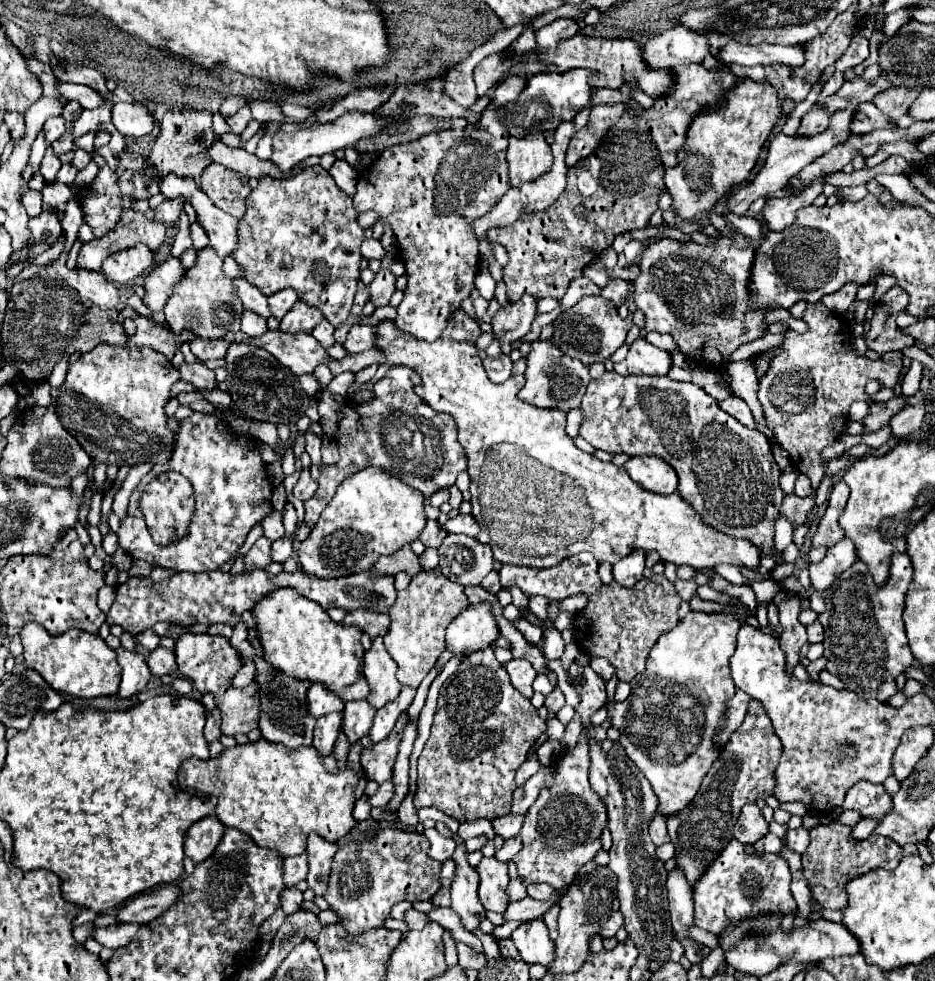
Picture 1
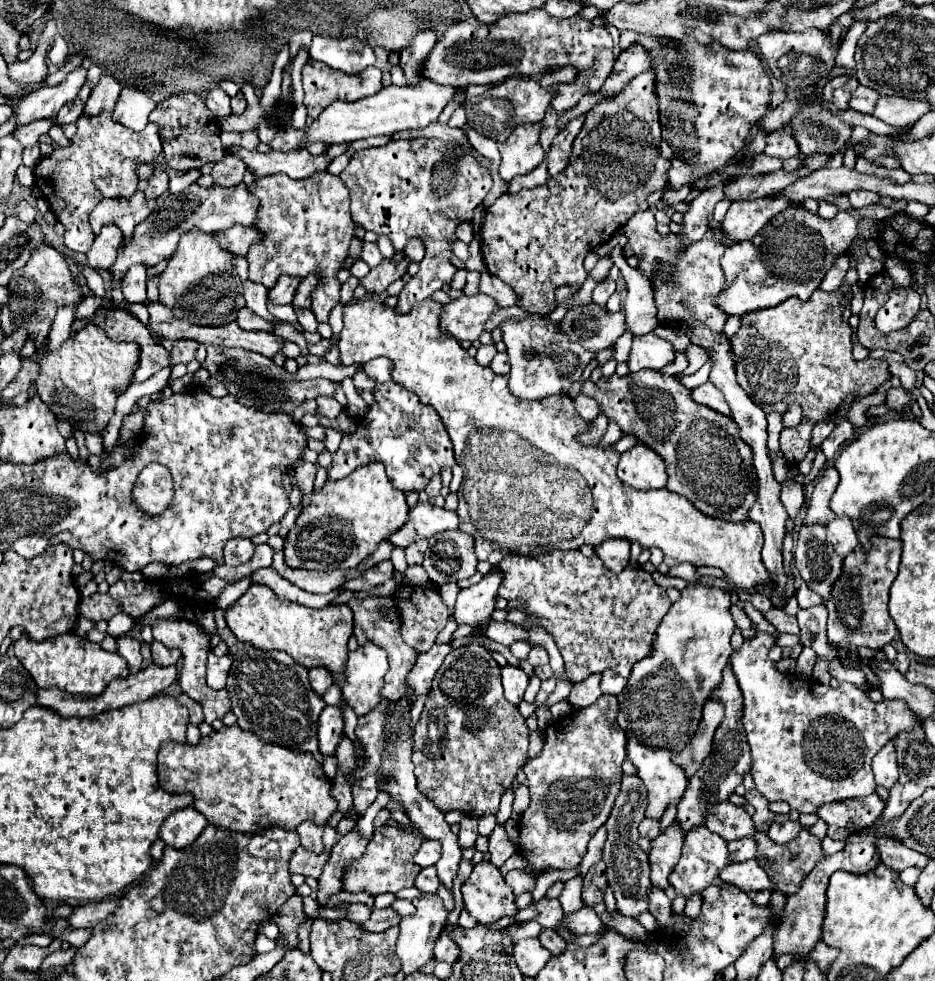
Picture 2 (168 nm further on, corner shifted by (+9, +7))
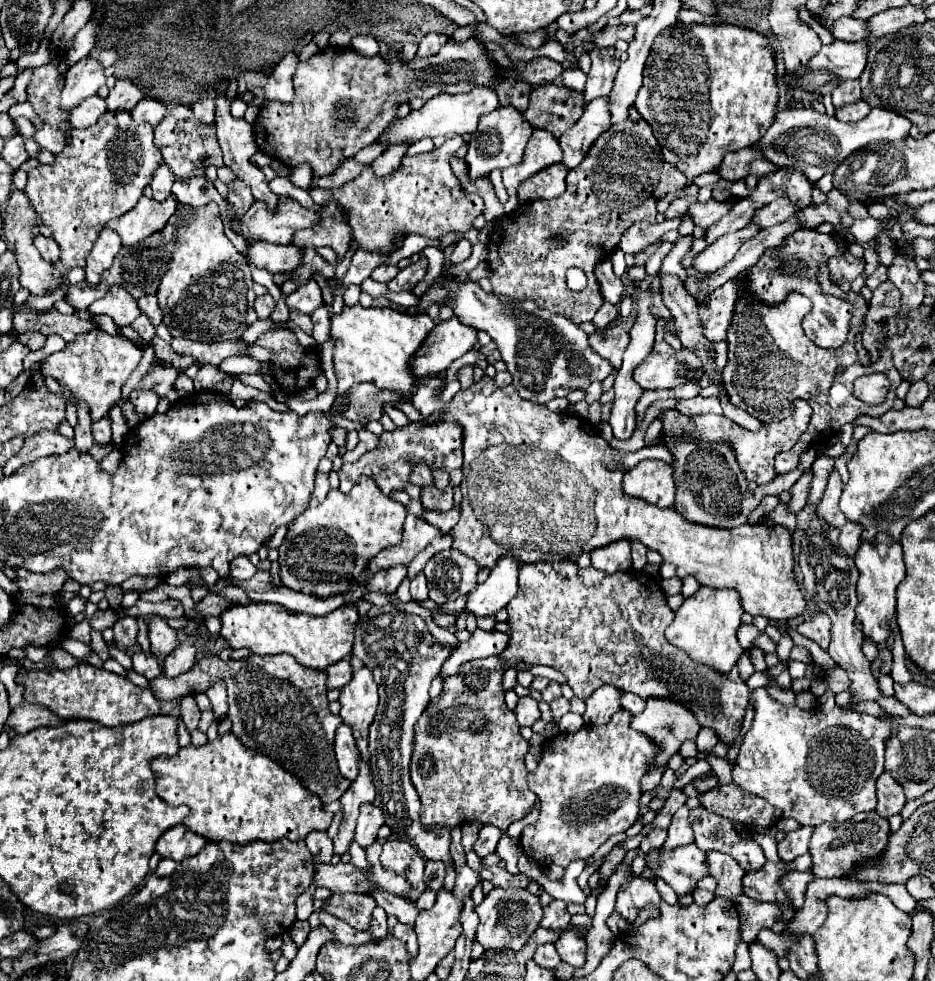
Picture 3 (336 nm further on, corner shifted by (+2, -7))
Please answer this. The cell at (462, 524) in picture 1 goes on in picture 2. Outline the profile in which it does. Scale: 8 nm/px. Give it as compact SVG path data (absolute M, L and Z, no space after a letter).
M419 502L415 508L411 508L409 522L401 530L397 530L389 538L389 542L395 546L401 546L401 548L407 548L409 544L413 544L421 538L429 538L437 532L457 530L457 528L459 528L457 512L439 508L429 502Z

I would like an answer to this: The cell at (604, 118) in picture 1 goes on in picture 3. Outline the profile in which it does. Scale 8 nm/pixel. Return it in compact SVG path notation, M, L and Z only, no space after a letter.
M560 164L548 166L540 170L540 174L534 174L526 182L518 186L518 202L532 202L532 200L550 200L564 192L564 178L568 170L564 170Z

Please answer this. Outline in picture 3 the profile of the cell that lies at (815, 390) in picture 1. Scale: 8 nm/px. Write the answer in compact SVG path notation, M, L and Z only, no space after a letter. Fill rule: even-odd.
M826 264L820 266L818 282L826 294L844 298L854 306L850 334L842 348L838 348L838 350L818 348L816 344L812 344L806 338L806 334L802 330L802 318L808 314L808 298L798 292L790 292L784 302L774 304L774 306L754 300L752 294L744 292L736 302L734 316L732 316L732 322L728 328L728 336L726 336L728 362L722 370L722 386L734 406L746 410L750 416L758 418L760 422L780 420L782 412L786 408L790 408L792 400L796 400L796 398L804 398L814 410L812 422L808 424L808 430L802 434L800 442L796 442L796 446L792 446L788 452L780 452L776 456L774 468L778 474L786 474L786 472L794 470L798 466L800 454L808 446L812 446L814 440L822 440L824 436L834 436L844 424L852 422L852 418L856 418L860 414L882 416L884 412L888 412L897 398L896 388L902 382L902 376L896 372L892 363L892 353L890 348L884 344L884 340L880 340L881 357L876 364L864 366L858 360L854 342L856 342L856 330L860 332L860 326L866 316L866 300L858 292L852 292L852 290L842 292L836 284L832 288L832 278L830 278ZM836 368L840 368L840 372L834 372ZM872 372L884 372L890 380L888 400L880 406L864 404L852 396L852 382L858 376L872 374Z

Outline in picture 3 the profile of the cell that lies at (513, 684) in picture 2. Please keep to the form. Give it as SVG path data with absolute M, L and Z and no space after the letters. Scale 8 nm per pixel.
M520 698L518 708L516 708L516 718L520 726L528 726L532 728L532 724L540 718L540 710L538 710L538 702L534 698Z

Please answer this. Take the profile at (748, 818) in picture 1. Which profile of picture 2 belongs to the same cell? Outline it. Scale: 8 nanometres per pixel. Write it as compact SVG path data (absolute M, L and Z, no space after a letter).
M731 802L719 804L709 810L709 824L711 832L717 832L725 840L739 840L751 836L755 832L755 824L743 806L735 806Z

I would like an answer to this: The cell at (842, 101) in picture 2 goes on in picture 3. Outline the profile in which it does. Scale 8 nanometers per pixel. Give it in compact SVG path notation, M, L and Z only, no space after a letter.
M859 80L842 81L832 92L834 106L844 106L844 104L860 102L860 100L862 100L862 89Z

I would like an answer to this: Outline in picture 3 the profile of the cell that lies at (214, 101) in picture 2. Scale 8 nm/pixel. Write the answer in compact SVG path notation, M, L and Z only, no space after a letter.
M210 98L198 100L192 104L192 112L196 114L196 118L200 118L206 124L214 124L214 102Z

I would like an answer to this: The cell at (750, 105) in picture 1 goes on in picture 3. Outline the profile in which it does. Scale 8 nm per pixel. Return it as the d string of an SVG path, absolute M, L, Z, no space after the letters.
M676 22L670 30L656 36L644 66L644 84L638 92L634 108L650 124L666 162L676 166L688 180L720 166L728 152L748 148L768 126L776 114L778 84L776 62L770 40L746 26L738 24L684 24Z

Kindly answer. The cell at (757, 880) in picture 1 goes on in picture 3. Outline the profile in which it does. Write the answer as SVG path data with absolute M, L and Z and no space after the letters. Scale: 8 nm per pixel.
M686 844L674 850L650 850L646 854L646 866L678 896L684 896L696 888L696 882L702 876L708 876L704 858L706 852L698 850L696 844Z

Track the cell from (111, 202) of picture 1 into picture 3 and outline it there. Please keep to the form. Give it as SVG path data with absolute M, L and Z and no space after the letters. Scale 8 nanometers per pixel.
M116 110L106 112L90 128L72 128L70 142L56 154L54 162L28 172L24 194L36 216L52 230L52 238L62 250L60 262L64 268L84 266L84 258L90 254L104 224L136 206L160 162L160 150L152 142L152 126L134 122L126 110Z

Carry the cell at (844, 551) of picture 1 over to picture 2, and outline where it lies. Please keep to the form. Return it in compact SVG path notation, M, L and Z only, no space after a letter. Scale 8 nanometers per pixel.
M835 518L833 522L827 524L827 542L841 558L851 554L859 543L854 529L851 520L847 518Z

